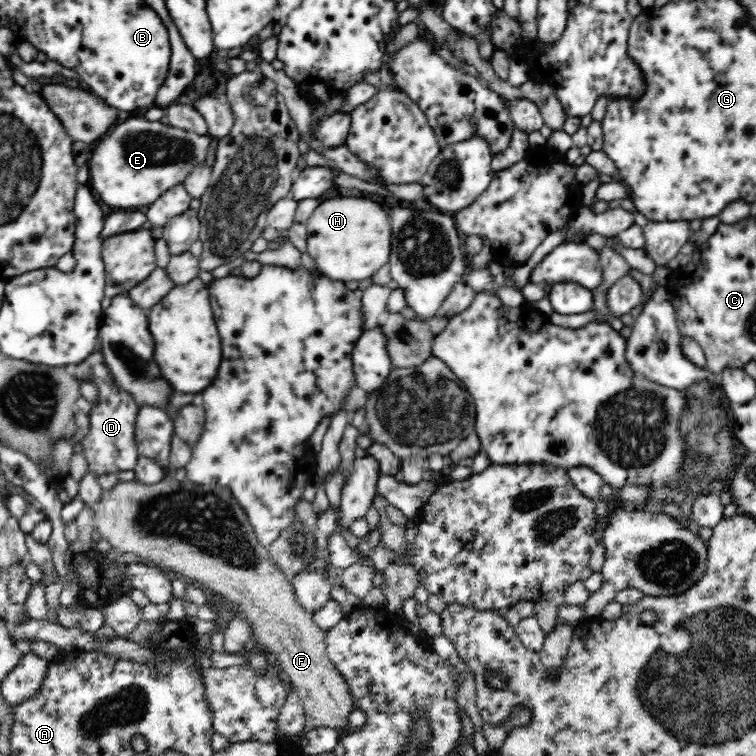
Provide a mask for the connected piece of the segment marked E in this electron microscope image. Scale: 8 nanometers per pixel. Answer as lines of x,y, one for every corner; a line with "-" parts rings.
140,113
124,115
94,146
89,173
93,192
107,210
144,210
167,190
182,185
194,167
205,165
212,146
210,134
196,134
160,121
146,121

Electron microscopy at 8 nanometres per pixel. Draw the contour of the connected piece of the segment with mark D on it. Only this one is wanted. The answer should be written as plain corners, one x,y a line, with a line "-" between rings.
100,350
92,353
86,360
79,365
72,367
71,371
77,380
91,380
96,383
99,390
97,403
91,408
90,432
82,442
84,447
84,457
88,461
92,477
96,480
101,475
117,474
123,471
132,471
138,464
139,453
135,440
135,423
138,414
138,405
132,399
132,395
114,387
112,375
108,367
104,364
104,357

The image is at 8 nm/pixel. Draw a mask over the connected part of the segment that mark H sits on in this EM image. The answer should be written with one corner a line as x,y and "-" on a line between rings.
344,192
323,197
305,224
308,232
307,252
318,270
329,279
359,282
374,276
390,258
392,230
388,211
382,204
360,193

